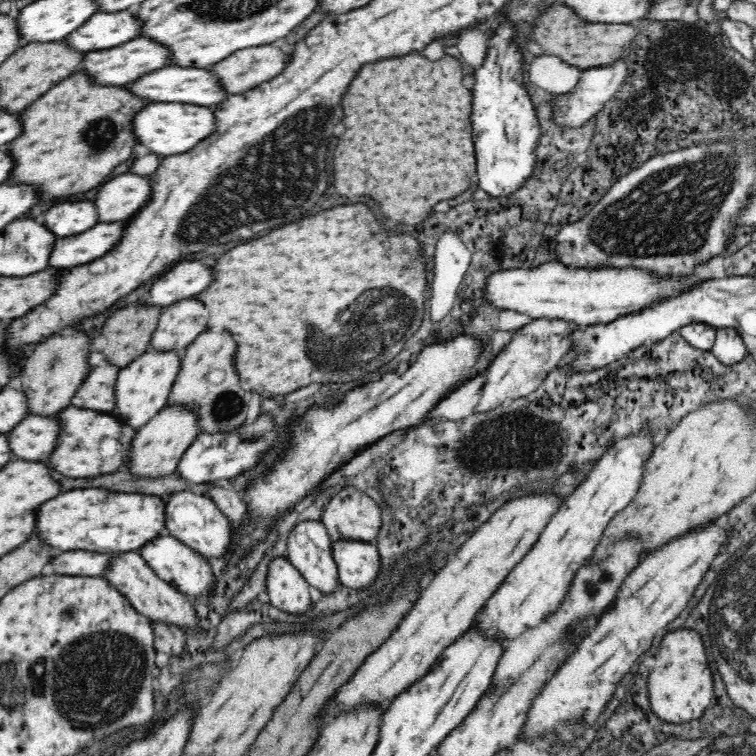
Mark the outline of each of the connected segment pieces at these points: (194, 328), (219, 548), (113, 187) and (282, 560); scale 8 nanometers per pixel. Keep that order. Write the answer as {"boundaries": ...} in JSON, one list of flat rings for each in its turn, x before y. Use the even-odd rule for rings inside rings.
{"boundaries":[[[196,297,186,298,180,302,174,302,170,306,166,306,160,313,156,328,150,339,150,349,156,352,168,352,168,350,178,350,184,352,185,348,196,340,196,336,200,336,206,328,206,306,200,304]],[[184,491,174,492,164,498,166,498,164,501,166,505,165,526,170,535,208,560,211,558,227,559,226,556,231,554,234,524,209,497]],[[133,172,111,177,96,190,93,200,98,223,128,221,150,200,149,176]],[[277,557,268,564,266,591,272,606,290,614,304,614,309,606,314,606,310,597,310,584,286,557]]]}

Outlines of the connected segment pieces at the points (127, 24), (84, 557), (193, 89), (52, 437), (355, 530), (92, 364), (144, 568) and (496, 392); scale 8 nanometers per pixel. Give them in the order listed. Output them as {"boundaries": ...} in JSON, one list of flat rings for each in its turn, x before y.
{"boundaries":[[[135,8,116,13,97,12,90,20,86,20,82,26,78,27,74,32,65,36,65,41,70,48,78,52,92,52,111,49,129,40,139,36,142,21,138,20,135,14]],[[72,550,72,552,62,552,58,554,50,564,54,574,64,574,64,576,102,576,102,572,108,566,108,556,106,554,96,554,96,552,82,552,82,550]],[[170,64,159,68,154,72,144,75,144,78,129,83,126,86,132,94,140,98,147,98,150,103,156,102,184,102,216,108,228,94,213,72,207,68,184,68,183,66,172,66]],[[28,414,8,433,8,445,14,458,28,462,46,462,56,446,58,422]],[[352,486,333,492,321,520,333,541,374,542,382,524,378,504]],[[90,352,89,373,72,398,72,406,108,412,115,407,114,385,120,368,112,366,101,352]],[[126,552,120,556,114,556,108,570,104,572,104,578,118,588,120,592,132,603,132,606,142,615,148,617,151,622,164,622,187,631,187,635,197,633,196,626,198,615,194,609,193,599,182,594,173,585,158,578,156,572,150,569,150,566,144,562,144,558,136,552]],[[536,318,516,331,502,352,499,352,489,364,481,397,473,408,473,412,488,412,510,398,516,400,534,392,534,388,538,388,547,376,558,368,562,356,571,350,573,332,560,318]]]}

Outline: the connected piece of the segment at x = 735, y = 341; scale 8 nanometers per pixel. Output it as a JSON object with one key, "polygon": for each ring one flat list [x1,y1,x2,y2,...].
{"polygon":[[732,327,717,329,711,351,726,366,740,362,748,354,743,338]]}

